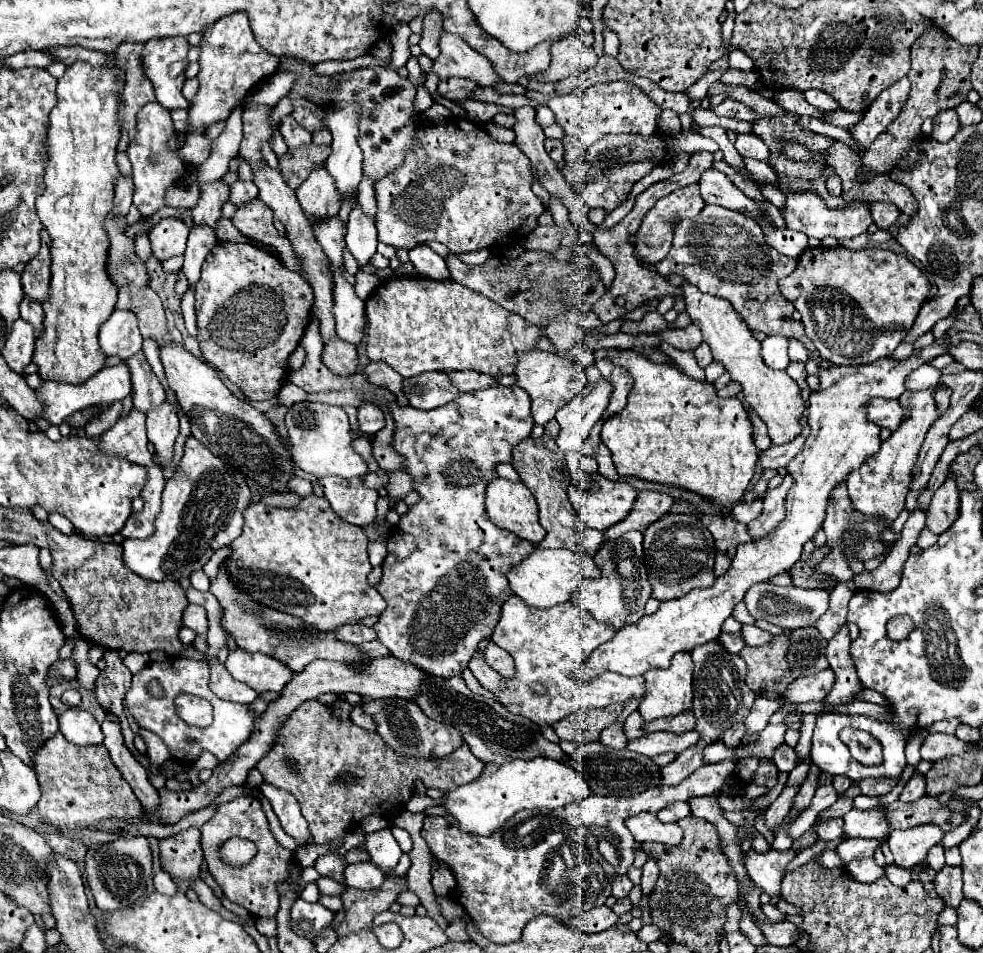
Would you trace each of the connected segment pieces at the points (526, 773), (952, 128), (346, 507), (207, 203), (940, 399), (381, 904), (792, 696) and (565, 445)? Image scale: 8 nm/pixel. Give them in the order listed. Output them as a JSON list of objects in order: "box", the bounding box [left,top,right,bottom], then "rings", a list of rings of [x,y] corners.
[{"box":[444,758,590,836],"rings":[[[534,758],[534,760],[508,760],[502,766],[498,766],[498,770],[494,774],[480,776],[478,780],[470,782],[470,784],[462,784],[460,788],[456,788],[454,792],[448,792],[446,796],[448,796],[448,800],[446,800],[444,808],[448,810],[450,816],[454,816],[458,820],[458,824],[464,832],[490,836],[492,832],[500,830],[516,812],[520,812],[524,808],[554,810],[554,808],[560,808],[568,802],[576,802],[576,800],[582,800],[582,798],[590,796],[590,788],[578,776],[578,772],[574,772],[574,768],[570,768],[562,762],[554,762],[550,758]]]},{"box":[932,110,960,142],"rings":[[[946,110],[946,112],[940,112],[936,118],[934,118],[934,130],[932,130],[932,138],[936,142],[950,142],[950,138],[960,130],[960,124],[958,124],[958,114],[954,110]]]},{"box":[318,476,378,526],"rings":[[[326,476],[318,480],[324,490],[324,498],[330,502],[332,510],[346,522],[364,526],[376,516],[378,492],[364,484],[364,478],[340,478]]]},{"box":[192,180,230,226],"rings":[[[222,180],[214,182],[200,182],[200,200],[192,208],[194,222],[202,222],[208,226],[216,226],[222,216],[222,204],[230,198],[230,188]]]},{"box":[934,388,952,414],"rings":[[[946,388],[946,390],[937,390],[934,393],[934,398],[940,414],[943,414],[948,409],[951,394],[952,390],[950,390],[950,388]]]},{"box":[332,876,408,936],"rings":[[[388,876],[384,884],[378,890],[358,890],[348,886],[344,894],[340,896],[344,906],[340,912],[336,912],[336,918],[332,922],[338,936],[346,936],[348,932],[356,932],[360,928],[370,926],[370,920],[382,912],[388,910],[400,896],[400,892],[406,892],[408,884],[404,878],[392,878]]]},{"box":[786,668,836,702],"rings":[[[826,668],[814,676],[804,676],[802,680],[794,680],[794,684],[788,686],[786,702],[822,702],[834,682],[836,676],[832,668]]]},{"box":[556,378,610,452],"rings":[[[600,378],[596,384],[586,384],[580,394],[572,398],[558,414],[556,420],[560,424],[560,434],[558,434],[558,448],[566,452],[578,452],[584,442],[590,436],[590,430],[598,424],[602,418],[608,398],[610,398],[610,384]]]}]

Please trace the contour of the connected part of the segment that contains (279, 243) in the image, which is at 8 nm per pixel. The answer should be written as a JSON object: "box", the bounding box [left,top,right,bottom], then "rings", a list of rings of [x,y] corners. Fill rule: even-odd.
{"box":[232,200,304,276],"rings":[[[252,200],[246,202],[238,208],[238,212],[232,218],[232,224],[248,238],[264,242],[268,246],[274,246],[282,258],[282,264],[290,268],[292,272],[298,272],[304,276],[302,270],[302,260],[296,256],[292,242],[288,240],[286,234],[280,234],[274,224],[272,224],[272,210],[262,204],[262,200]]]}

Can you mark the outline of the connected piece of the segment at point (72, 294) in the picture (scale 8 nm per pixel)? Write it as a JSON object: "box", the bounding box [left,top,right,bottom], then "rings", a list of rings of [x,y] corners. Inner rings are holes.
{"box":[34,52,124,382],"rings":[[[116,52],[106,54],[108,62],[98,66],[86,64],[78,60],[66,68],[64,76],[58,80],[58,104],[50,112],[50,124],[44,140],[44,192],[36,200],[36,210],[52,238],[52,280],[50,280],[50,296],[46,304],[42,304],[46,312],[46,332],[42,340],[36,340],[34,364],[38,364],[38,374],[42,380],[66,380],[66,382],[82,382],[88,380],[94,372],[104,368],[106,356],[98,348],[98,328],[108,320],[114,312],[116,304],[116,288],[106,280],[106,248],[110,242],[106,240],[106,232],[102,228],[102,220],[106,212],[112,208],[114,198],[114,182],[120,178],[116,156],[116,144],[120,140],[120,106],[122,106],[122,84],[124,70],[116,66]]]}

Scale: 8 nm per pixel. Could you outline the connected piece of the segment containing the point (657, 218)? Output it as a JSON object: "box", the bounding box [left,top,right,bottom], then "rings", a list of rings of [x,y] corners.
{"box":[636,184,702,264],"rings":[[[690,184],[686,188],[678,188],[674,190],[672,194],[664,196],[662,200],[658,200],[654,204],[654,208],[644,216],[642,224],[640,224],[640,230],[636,234],[636,252],[638,256],[646,262],[646,264],[658,264],[660,260],[664,260],[670,252],[670,246],[672,246],[672,220],[674,218],[694,218],[698,212],[702,210],[702,196],[698,192],[698,184]]]}

